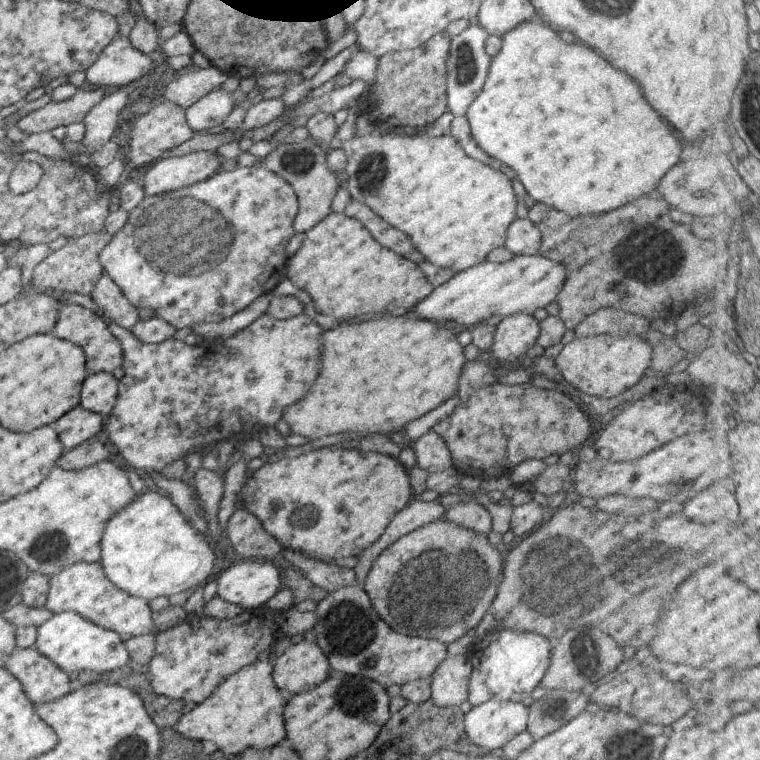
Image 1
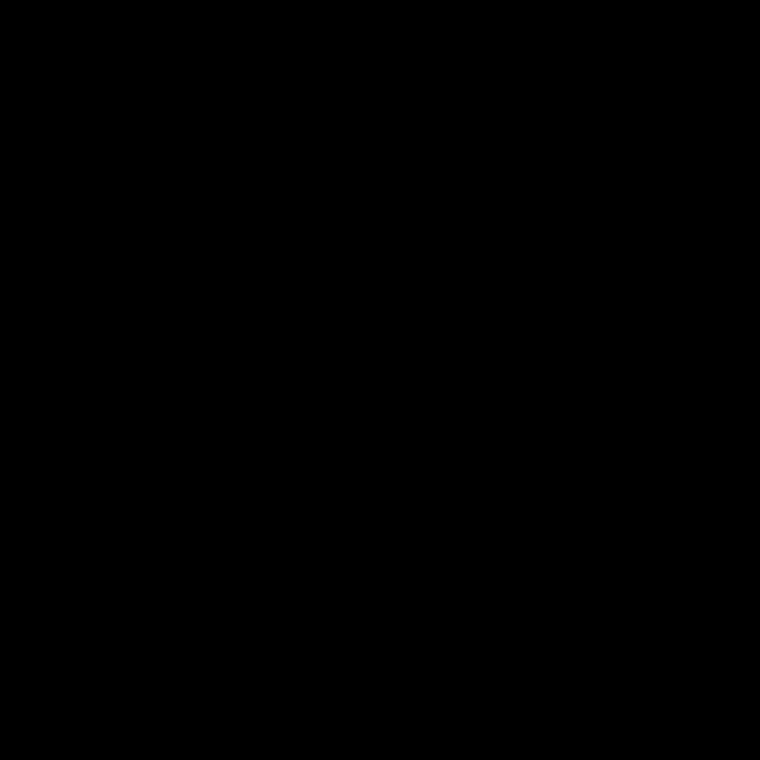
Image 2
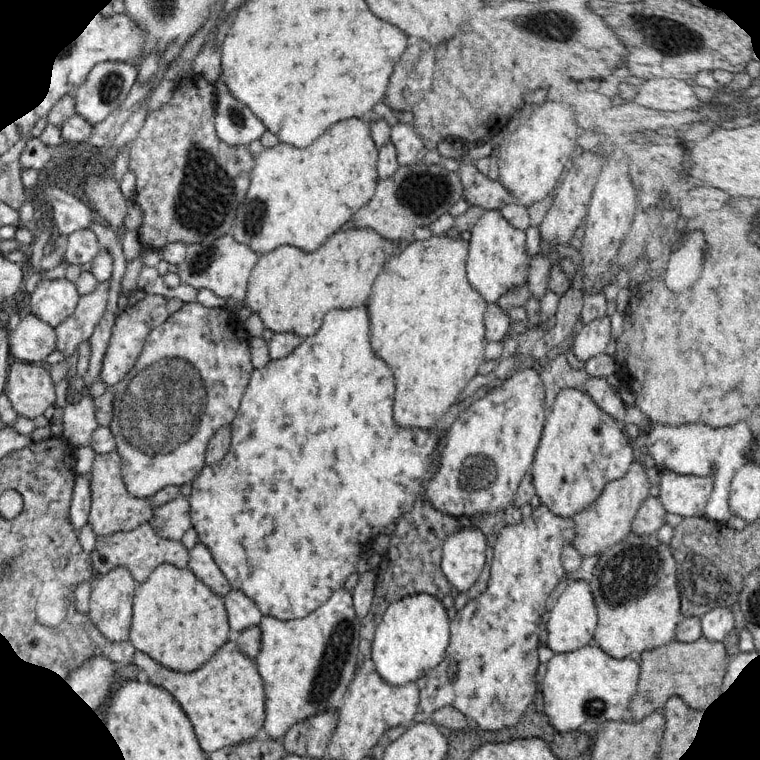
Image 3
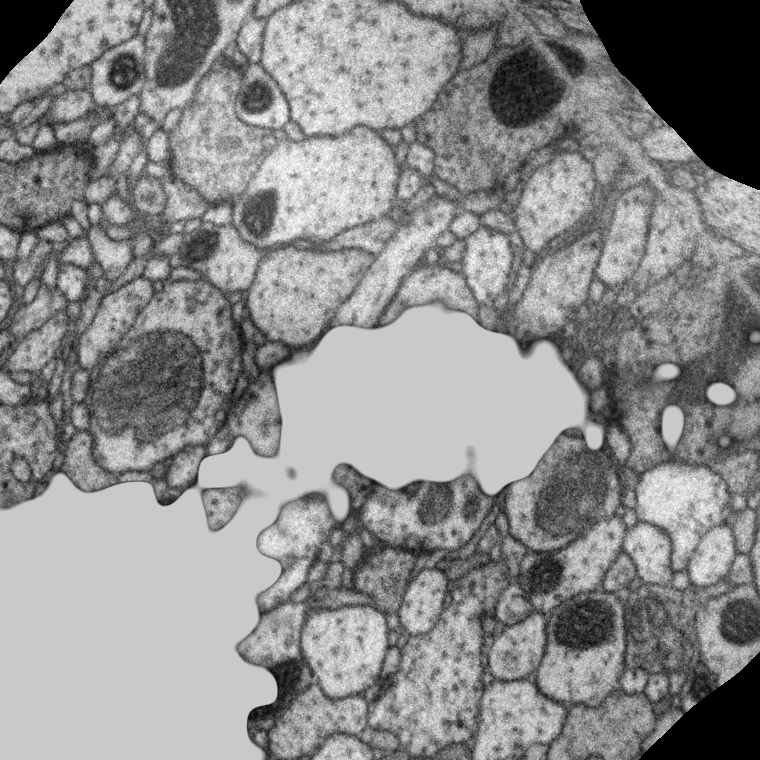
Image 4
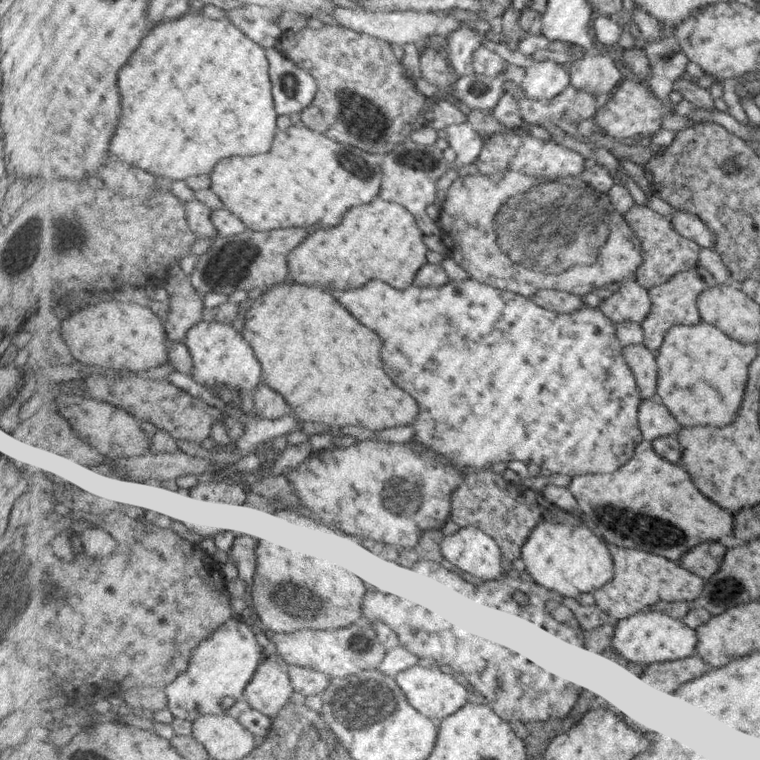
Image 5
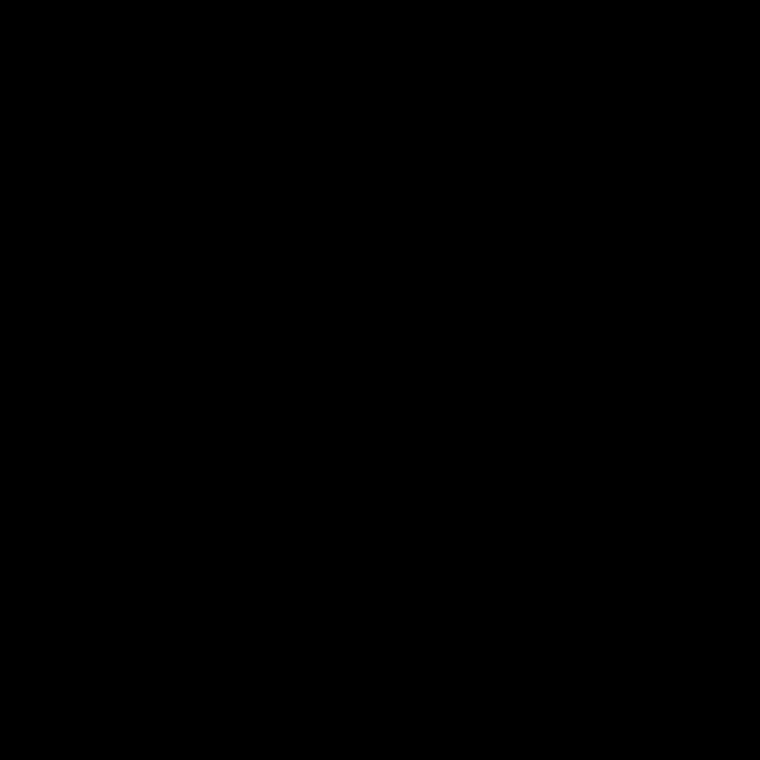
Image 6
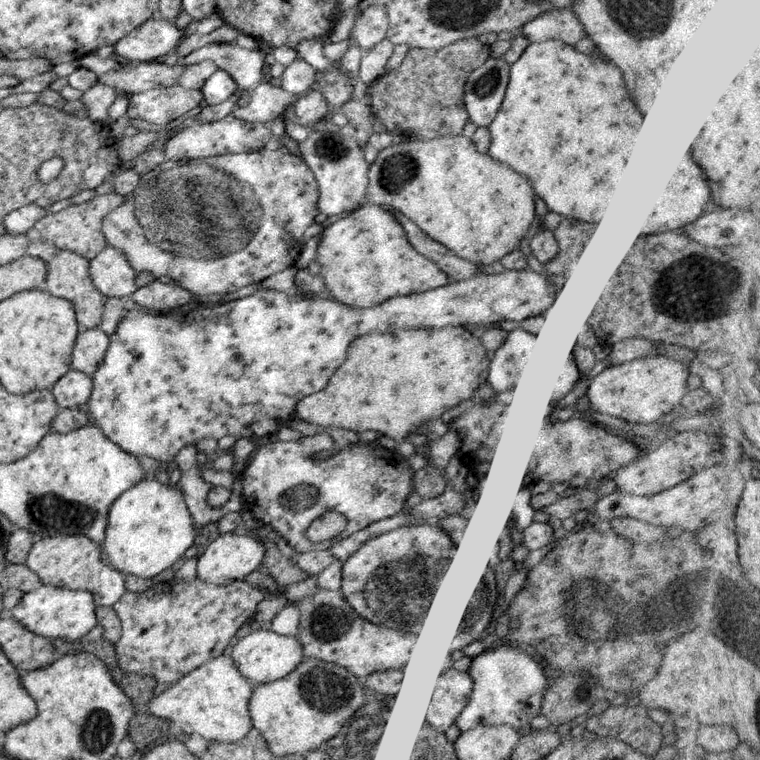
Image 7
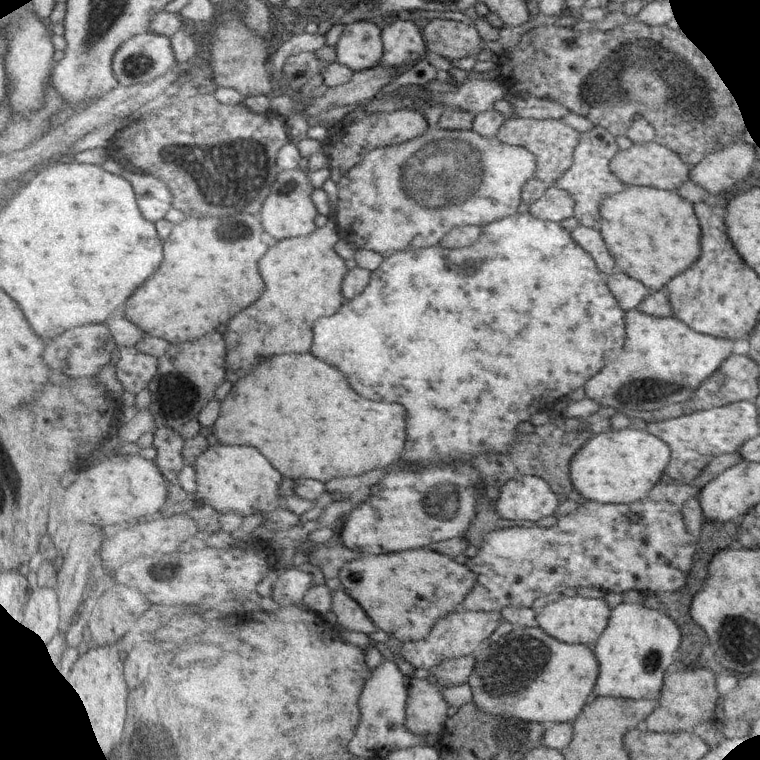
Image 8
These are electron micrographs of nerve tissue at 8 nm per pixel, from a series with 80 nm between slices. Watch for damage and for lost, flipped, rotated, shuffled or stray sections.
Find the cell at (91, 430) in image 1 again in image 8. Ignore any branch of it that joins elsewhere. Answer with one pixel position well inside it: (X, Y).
(630, 293)

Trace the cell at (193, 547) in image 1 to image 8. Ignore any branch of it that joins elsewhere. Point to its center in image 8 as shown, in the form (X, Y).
(621, 467)

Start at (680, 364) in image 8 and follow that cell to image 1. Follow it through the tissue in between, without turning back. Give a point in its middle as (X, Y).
(59, 524)

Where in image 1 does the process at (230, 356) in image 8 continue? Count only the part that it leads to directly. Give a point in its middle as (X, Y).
(347, 274)

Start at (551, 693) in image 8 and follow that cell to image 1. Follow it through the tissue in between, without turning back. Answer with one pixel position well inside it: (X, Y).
(339, 720)

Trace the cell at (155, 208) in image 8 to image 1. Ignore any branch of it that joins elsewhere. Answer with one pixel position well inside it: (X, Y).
(467, 64)

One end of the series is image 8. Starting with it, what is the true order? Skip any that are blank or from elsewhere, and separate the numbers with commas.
8, 3, 5, 4, 7, 1

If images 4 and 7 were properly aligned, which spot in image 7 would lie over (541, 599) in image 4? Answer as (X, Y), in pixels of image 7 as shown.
(319, 640)

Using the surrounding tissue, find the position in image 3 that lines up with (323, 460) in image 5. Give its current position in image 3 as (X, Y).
(494, 397)

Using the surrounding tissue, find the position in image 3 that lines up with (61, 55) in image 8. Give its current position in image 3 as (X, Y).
(123, 6)

